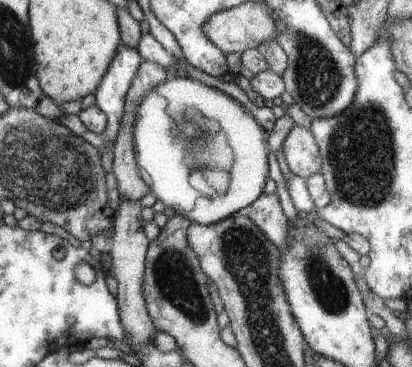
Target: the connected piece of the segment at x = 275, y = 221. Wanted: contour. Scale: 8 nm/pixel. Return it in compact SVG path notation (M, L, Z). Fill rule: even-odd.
M277 191L261 194L254 203L245 208L245 214L279 250L287 246L288 219L283 212Z

